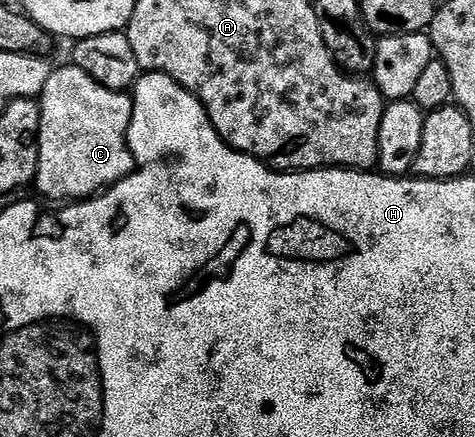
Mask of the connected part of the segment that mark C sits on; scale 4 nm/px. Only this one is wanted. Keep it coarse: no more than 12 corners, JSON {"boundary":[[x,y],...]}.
{"boundary":[[54,67],[35,187],[92,198],[135,170],[133,98]]}

